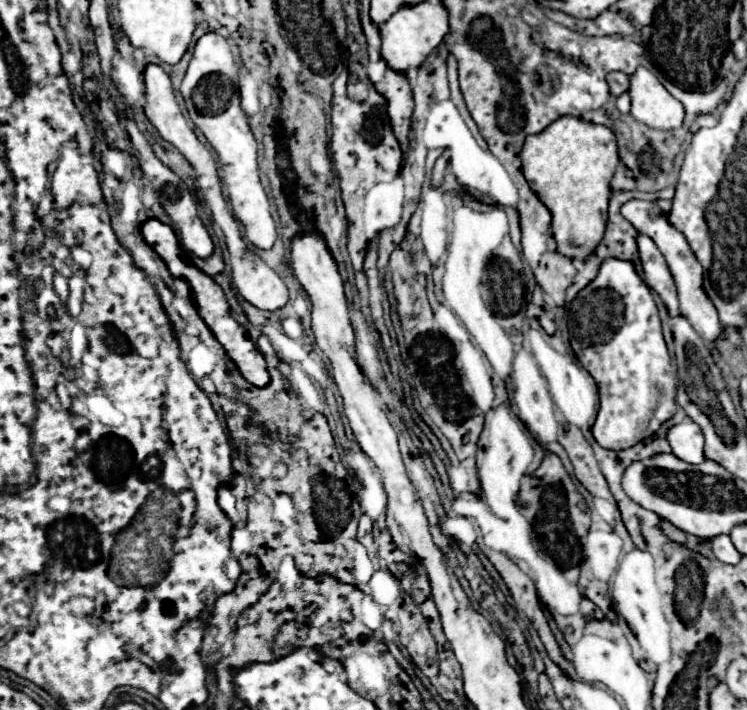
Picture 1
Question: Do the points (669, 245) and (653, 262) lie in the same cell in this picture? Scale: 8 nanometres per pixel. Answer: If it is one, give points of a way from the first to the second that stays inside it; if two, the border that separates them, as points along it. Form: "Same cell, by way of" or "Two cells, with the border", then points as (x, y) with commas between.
Two cells, with the border (639, 234), (648, 235), (656, 243), (661, 254), (664, 255), (665, 262), (668, 262), (673, 282), (676, 282), (680, 314)

